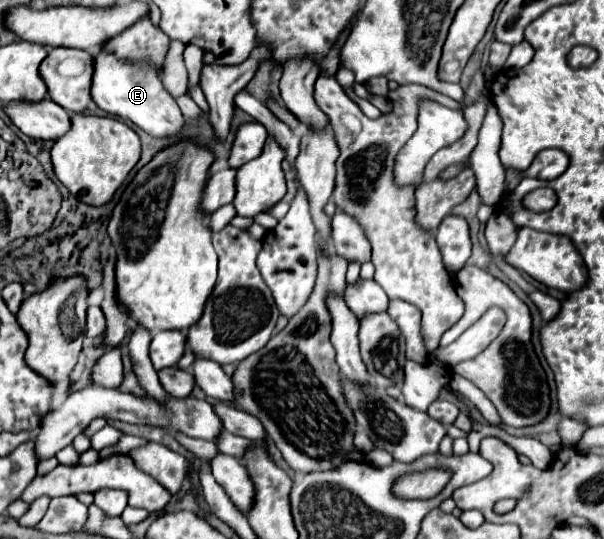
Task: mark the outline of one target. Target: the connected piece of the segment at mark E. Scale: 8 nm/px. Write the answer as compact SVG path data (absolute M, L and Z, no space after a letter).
M97 53L95 55L95 73L93 73L93 87L91 87L93 101L119 119L127 119L147 131L151 137L165 137L165 139L183 139L185 117L175 103L175 99L165 91L159 75L155 69L143 65L131 65L127 61L119 61L115 55Z

